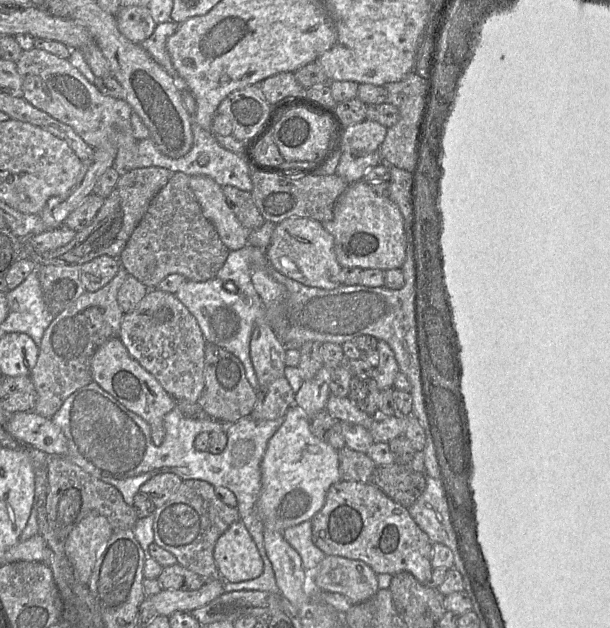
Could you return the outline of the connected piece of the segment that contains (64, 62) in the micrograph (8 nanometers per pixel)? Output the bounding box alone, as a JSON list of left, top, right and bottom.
[16,49,138,173]

